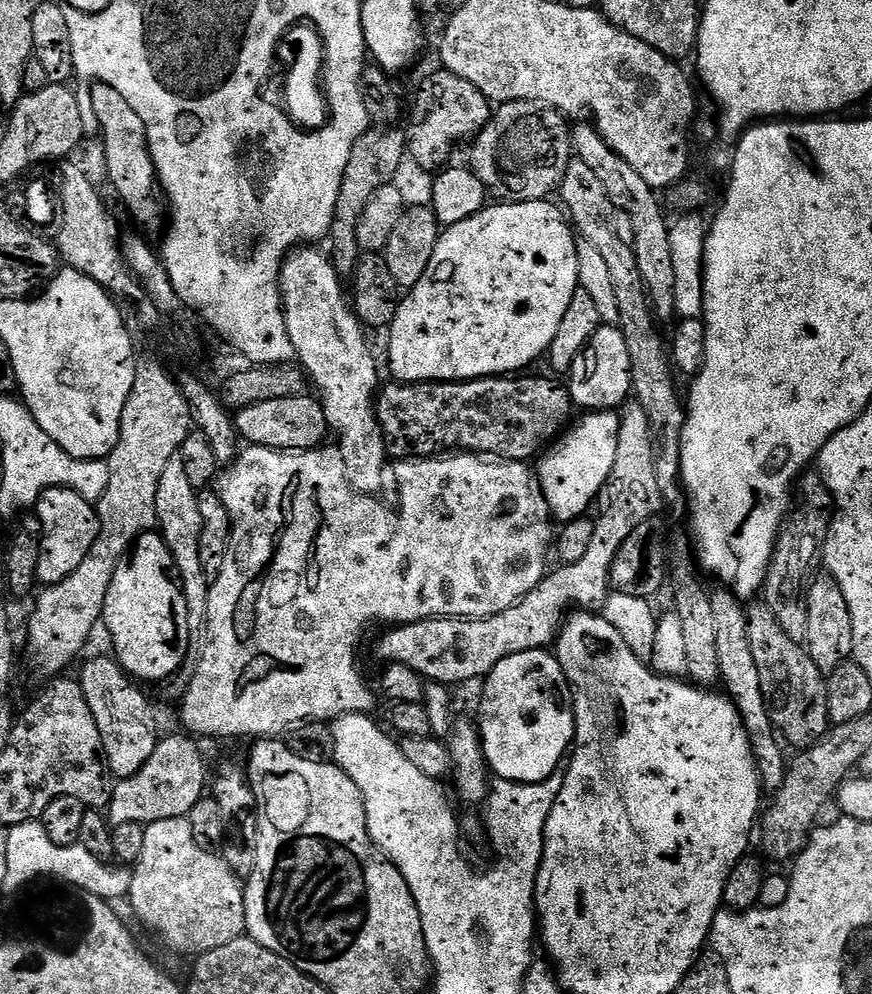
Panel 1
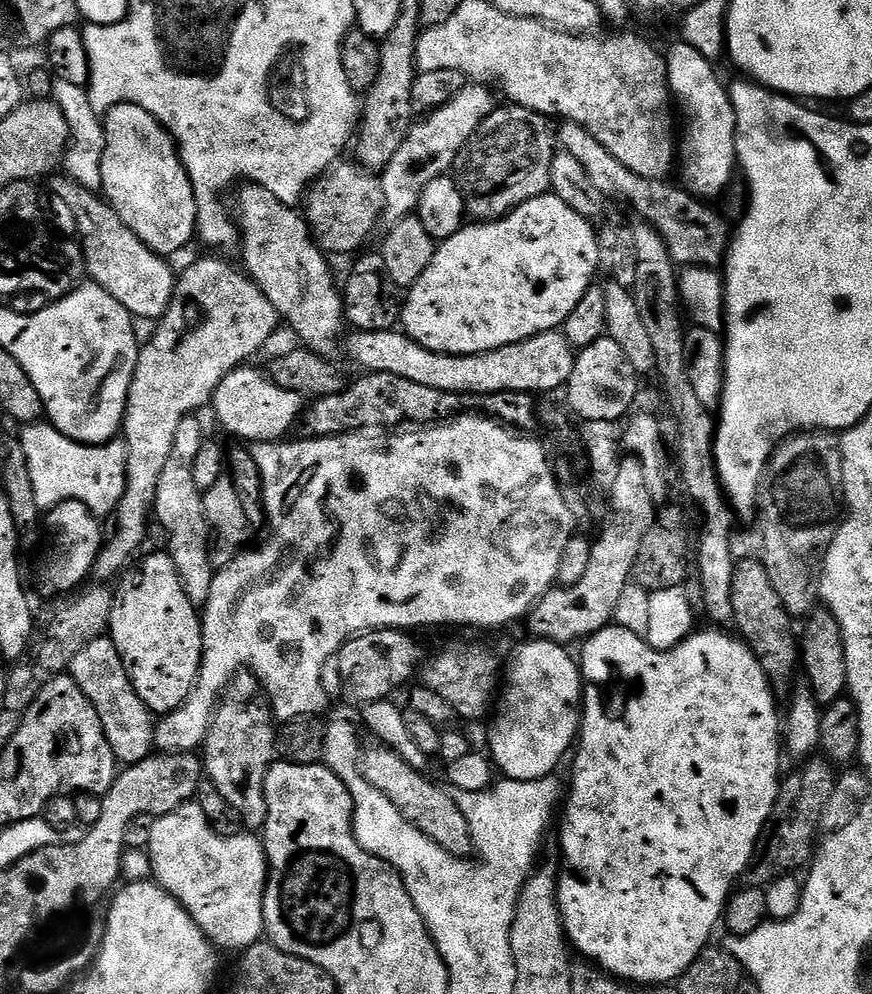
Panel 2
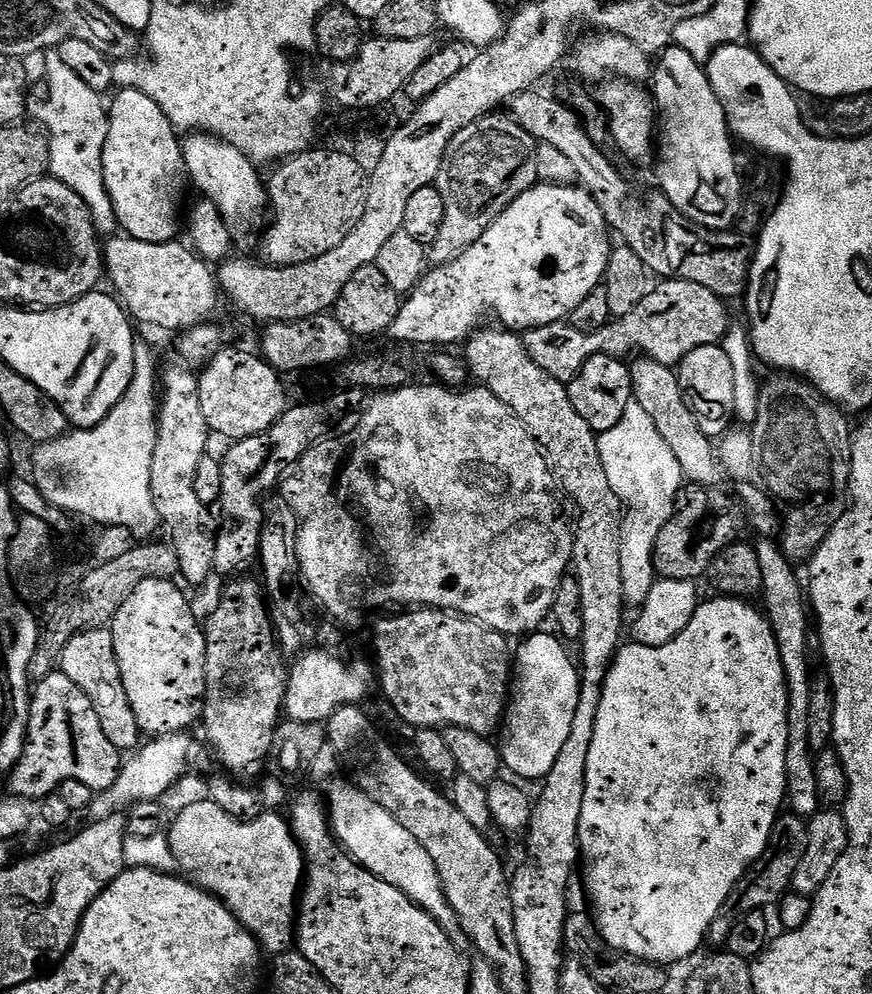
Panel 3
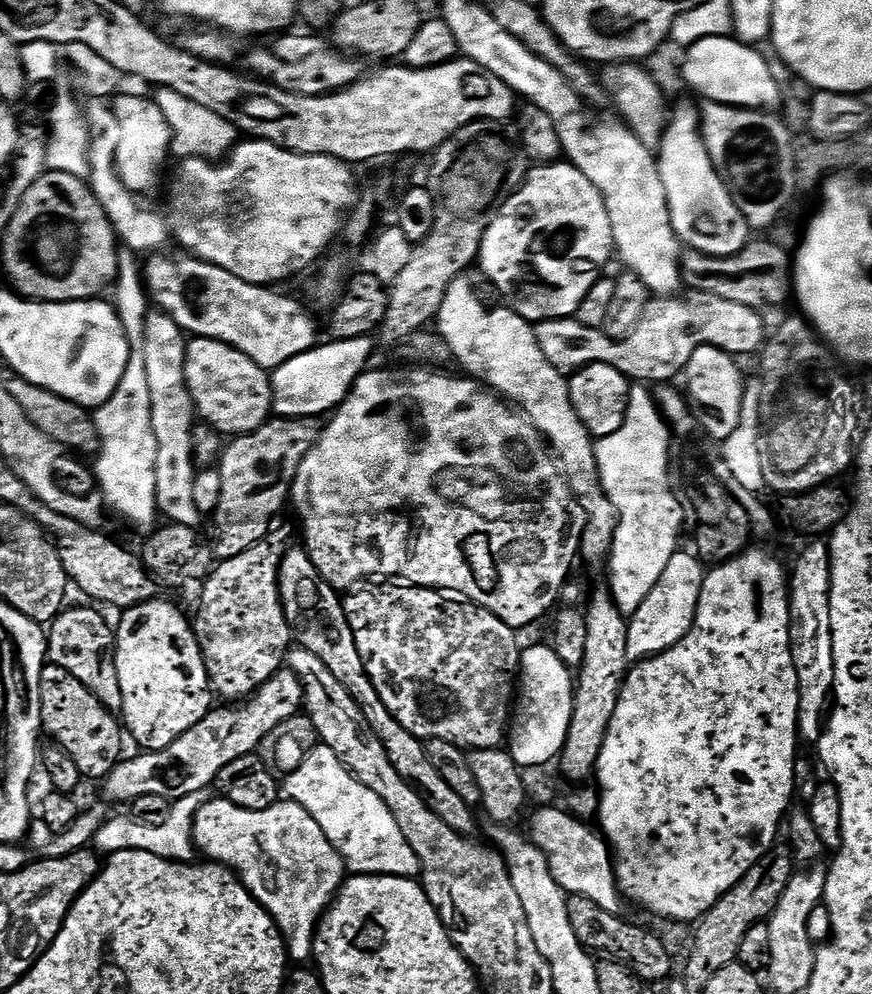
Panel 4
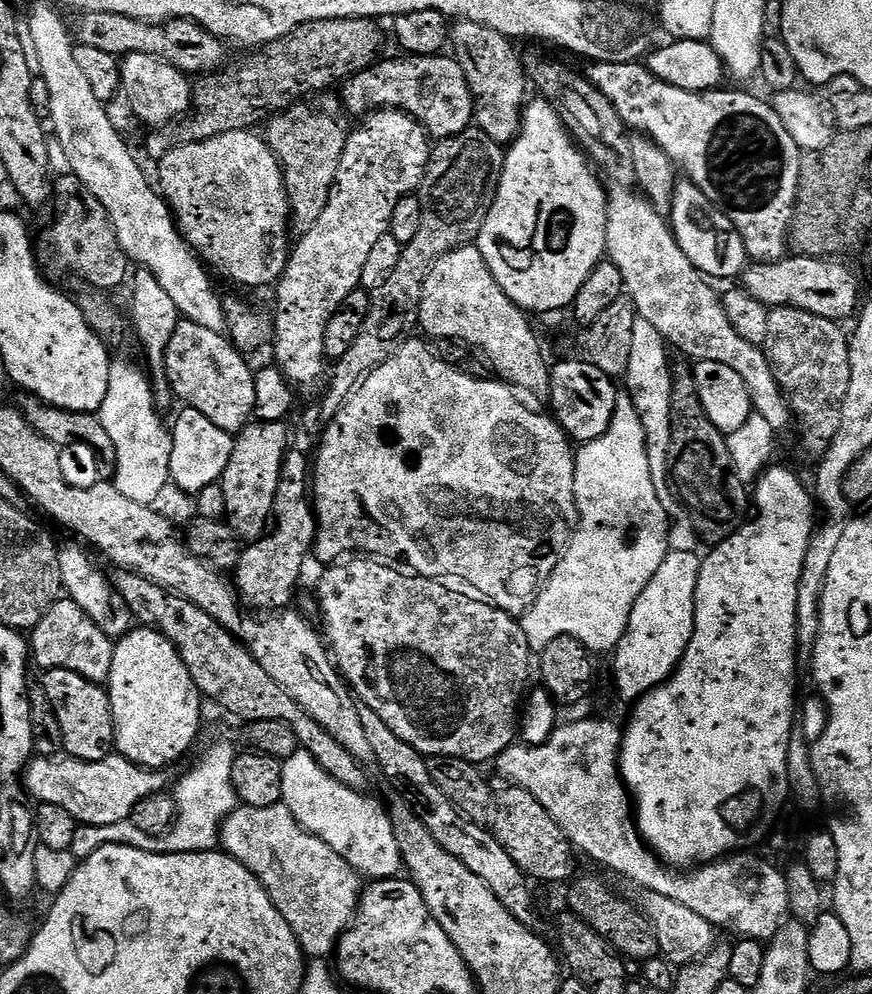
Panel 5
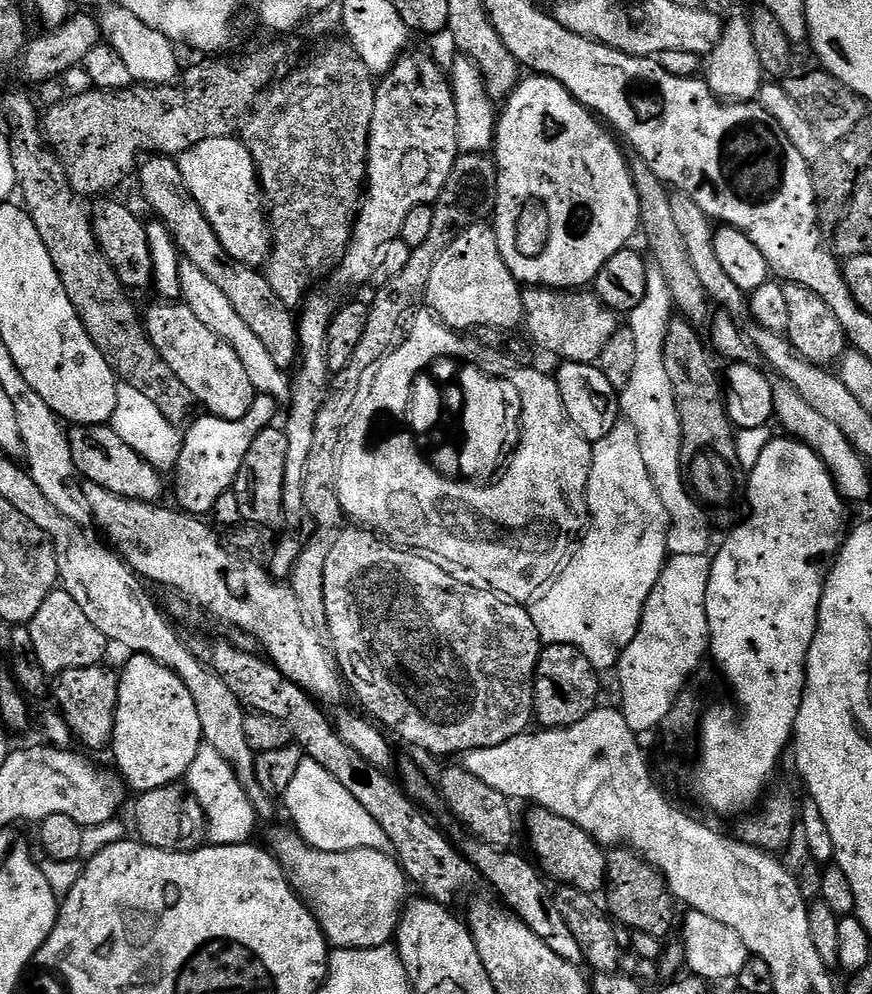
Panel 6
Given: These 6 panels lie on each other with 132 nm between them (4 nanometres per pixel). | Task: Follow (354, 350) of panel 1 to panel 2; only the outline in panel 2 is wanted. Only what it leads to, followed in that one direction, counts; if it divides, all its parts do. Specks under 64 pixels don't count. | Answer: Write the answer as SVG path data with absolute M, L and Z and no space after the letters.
M245 183L241 188L244 189L236 196L234 223L238 229L238 248L244 251L243 269L269 299L279 319L292 327L293 334L301 340L297 341L305 349L323 357L331 357L331 352L336 348L336 339L345 335L346 321L344 297L338 287L338 280L332 277L329 257L314 243L307 219L301 213L299 216L295 207L278 202L278 198L274 198L274 194L270 194L260 184Z

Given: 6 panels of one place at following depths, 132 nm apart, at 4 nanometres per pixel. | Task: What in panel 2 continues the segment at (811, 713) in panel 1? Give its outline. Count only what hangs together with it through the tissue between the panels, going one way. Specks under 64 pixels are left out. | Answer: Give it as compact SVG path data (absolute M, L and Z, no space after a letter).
M737 559L730 602L734 604L735 631L758 658L769 684L776 690L783 684L791 685L797 679L796 666L798 670L798 636L796 632L792 633L794 620L786 606L782 606L782 598L778 598L759 559Z

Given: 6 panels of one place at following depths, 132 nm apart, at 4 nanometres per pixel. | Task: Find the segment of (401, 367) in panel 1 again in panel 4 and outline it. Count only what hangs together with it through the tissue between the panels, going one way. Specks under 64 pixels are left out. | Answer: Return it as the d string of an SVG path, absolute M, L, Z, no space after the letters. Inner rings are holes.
M557 162L555 164L542 164L533 167L529 171L524 183L500 205L499 212L492 217L492 224L486 230L486 234L480 243L478 268L481 268L488 275L489 282L508 299L505 300L507 307L518 313L523 320L529 322L563 320L565 318L575 317L582 298L586 298L586 294L590 294L590 286L594 286L596 281L601 279L603 272L600 271L607 266L608 259L613 259L613 256L614 245L612 243L610 214L606 214L606 202L602 198L602 194L594 186L594 182L590 182L590 178L586 178L586 174L582 174L582 170L578 170L567 162ZM363 336L362 338L350 338L349 340L329 339L328 344L324 342L317 343L315 348L306 350L302 354L298 354L294 358L290 358L290 362L286 362L282 366L271 369L270 379L272 382L272 410L277 417L291 418L294 416L314 416L323 417L323 412L331 413L344 403L344 399L351 392L356 379L360 377L369 367L368 359L372 356L372 336Z

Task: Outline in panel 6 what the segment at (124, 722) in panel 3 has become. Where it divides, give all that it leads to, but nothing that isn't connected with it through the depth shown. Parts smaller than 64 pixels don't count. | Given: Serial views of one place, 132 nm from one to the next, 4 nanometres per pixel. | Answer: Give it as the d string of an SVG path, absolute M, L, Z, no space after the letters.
M53 590L46 602L38 606L38 614L34 614L27 626L31 641L34 642L34 651L38 654L38 661L47 674L59 674L71 668L105 663L104 655L107 654L108 648L110 649L110 642L102 634L102 630L98 630L98 626L94 626L94 622L86 618L82 606L78 606L78 602L74 602L74 598L70 598L70 594L63 590Z

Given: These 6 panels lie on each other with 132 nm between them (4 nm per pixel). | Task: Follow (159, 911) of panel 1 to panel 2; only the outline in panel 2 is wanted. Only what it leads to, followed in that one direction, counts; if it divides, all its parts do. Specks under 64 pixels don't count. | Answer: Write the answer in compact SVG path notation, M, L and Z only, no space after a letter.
M189 802L174 810L165 816L158 816L152 820L152 829L150 830L150 842L148 843L146 853L149 862L152 863L151 879L160 885L160 888L169 893L190 914L190 918L202 930L204 937L210 941L217 949L229 948L233 954L239 954L252 944L261 943L265 935L264 930L264 891L268 885L268 856L264 852L264 842L256 834L237 834L234 836L223 836L220 832L215 832L212 823L202 814L202 806L199 802Z

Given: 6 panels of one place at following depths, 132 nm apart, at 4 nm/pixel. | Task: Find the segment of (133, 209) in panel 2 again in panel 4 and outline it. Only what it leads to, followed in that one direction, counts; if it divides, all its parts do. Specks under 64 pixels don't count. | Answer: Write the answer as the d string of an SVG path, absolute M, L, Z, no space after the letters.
M144 96L115 97L116 114L116 172L122 183L137 197L144 198L160 184L164 176L164 163L170 160L172 151L172 131L155 99Z

